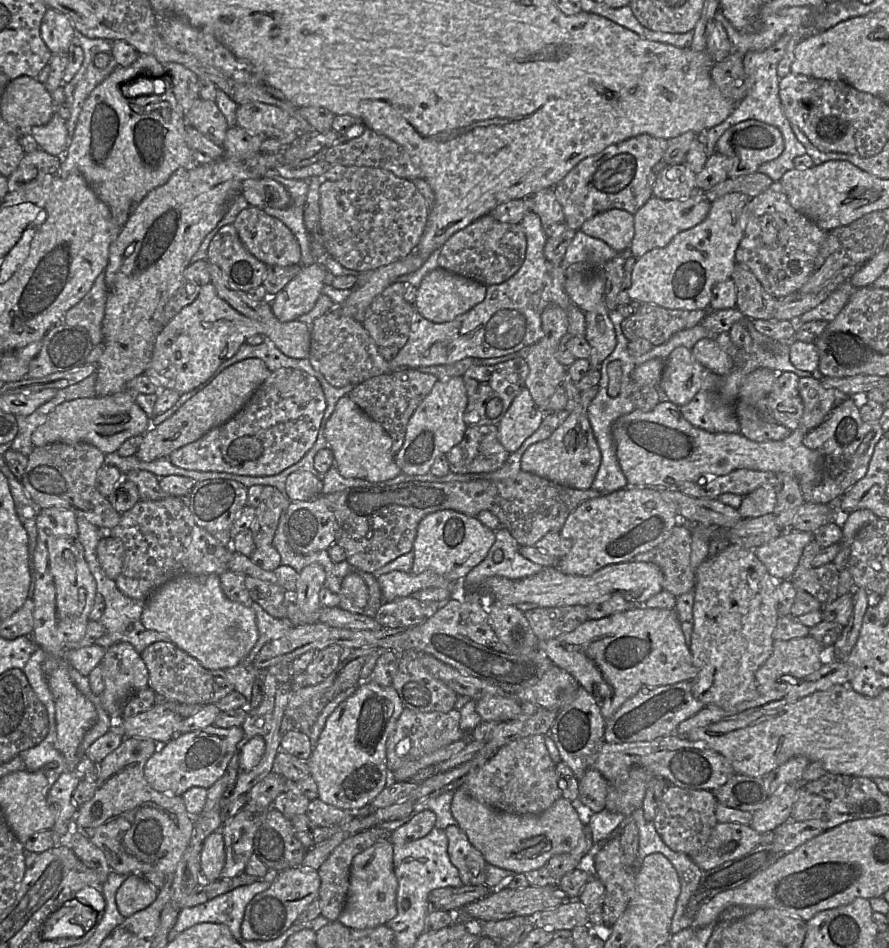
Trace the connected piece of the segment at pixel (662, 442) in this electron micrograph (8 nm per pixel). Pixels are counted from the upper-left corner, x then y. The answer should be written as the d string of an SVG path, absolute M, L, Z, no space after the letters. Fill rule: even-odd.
M799 377L798 391L803 402L803 414L797 429L780 441L754 442L738 433L710 433L691 425L683 417L680 408L670 401L659 402L651 411L638 409L619 417L612 426L616 444L616 454L621 470L630 487L650 487L655 489L676 489L685 481L723 476L737 469L749 469L772 473L788 473L800 484L817 484L822 478L823 457L818 451L803 444L804 436L821 425L833 408L846 396L833 388L824 387L820 380L812 377Z

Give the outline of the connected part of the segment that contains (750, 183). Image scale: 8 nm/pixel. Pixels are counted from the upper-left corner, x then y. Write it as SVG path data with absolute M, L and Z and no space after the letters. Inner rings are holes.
M755 172L738 177L728 177L704 194L710 202L728 193L743 193L751 199L765 191L773 182L767 175Z

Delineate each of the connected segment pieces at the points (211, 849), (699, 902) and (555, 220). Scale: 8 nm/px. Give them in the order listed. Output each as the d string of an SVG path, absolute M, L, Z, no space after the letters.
M217 831L205 839L200 852L200 867L204 883L217 881L224 865L224 839L221 831Z
M773 843L759 844L745 855L703 872L698 887L686 906L686 915L694 919L699 909L715 895L739 887L784 854Z
M553 188L542 189L527 199L530 210L540 217L542 228L548 237L559 227L564 229L567 226L563 208Z

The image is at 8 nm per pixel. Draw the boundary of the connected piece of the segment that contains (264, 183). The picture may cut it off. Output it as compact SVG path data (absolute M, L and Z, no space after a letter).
M269 177L246 180L241 189L250 206L261 209L283 209L290 205L291 197L286 188Z

